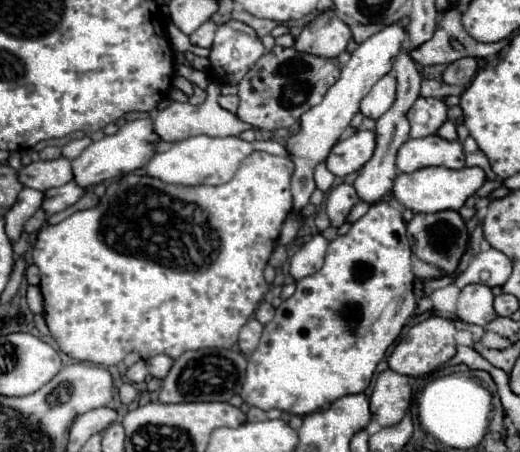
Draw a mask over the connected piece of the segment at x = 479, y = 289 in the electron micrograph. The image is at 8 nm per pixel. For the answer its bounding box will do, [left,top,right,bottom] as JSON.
[456,285,496,325]

